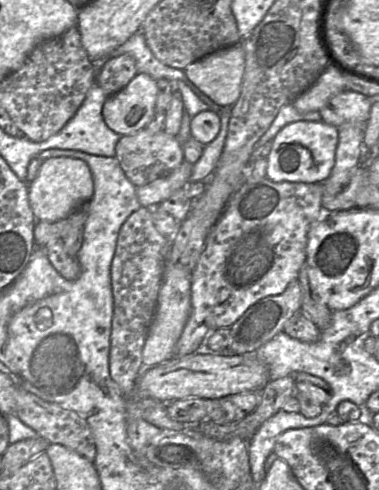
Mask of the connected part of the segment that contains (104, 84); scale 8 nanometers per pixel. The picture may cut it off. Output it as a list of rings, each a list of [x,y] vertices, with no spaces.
[[[129,54],[110,58],[97,72],[95,82],[107,97],[122,90],[138,74],[135,59]]]

